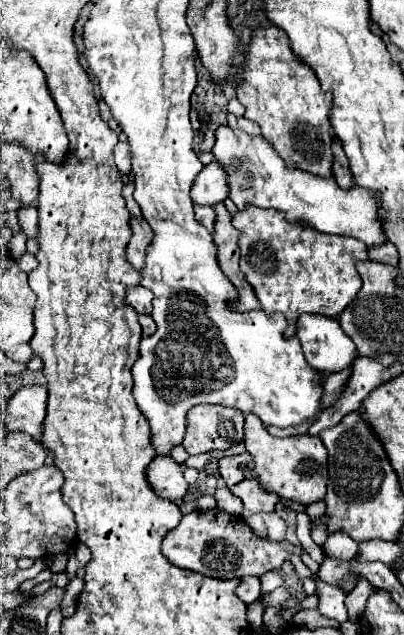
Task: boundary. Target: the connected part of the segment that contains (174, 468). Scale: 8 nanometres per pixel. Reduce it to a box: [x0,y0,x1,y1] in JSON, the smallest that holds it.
[147,456,189,502]

